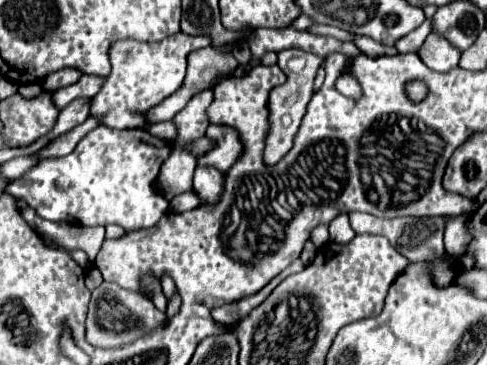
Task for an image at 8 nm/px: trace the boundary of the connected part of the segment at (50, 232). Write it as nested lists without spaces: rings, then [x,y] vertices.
[[[29,207],[23,211],[23,219],[43,237],[53,239],[55,243],[63,245],[65,249],[83,249],[91,261],[101,249],[105,239],[105,227],[81,227],[69,223],[51,223],[37,217],[37,213]]]

